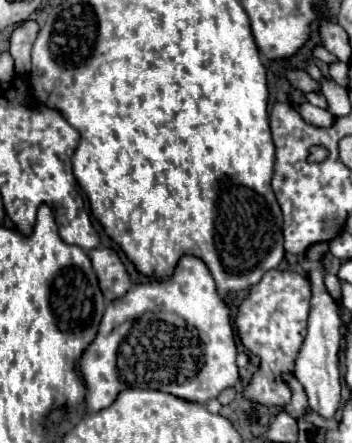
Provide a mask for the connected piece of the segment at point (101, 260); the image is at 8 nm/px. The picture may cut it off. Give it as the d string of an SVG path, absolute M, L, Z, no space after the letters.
M96 248L88 252L92 266L100 280L100 290L108 302L122 298L128 288L132 286L130 274L126 272L126 266L122 264L120 256L112 248Z

